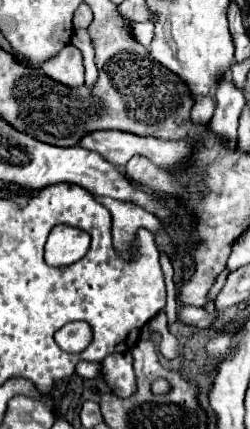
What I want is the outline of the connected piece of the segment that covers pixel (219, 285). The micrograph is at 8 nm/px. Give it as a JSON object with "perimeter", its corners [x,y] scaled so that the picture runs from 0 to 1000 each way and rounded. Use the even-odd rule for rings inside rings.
{"perimeter":[[[900,622],[900,627],[876,639],[876,643],[864,650],[864,660],[848,667],[844,676],[832,683],[828,706],[844,706],[864,697],[868,688],[892,671],[916,636],[916,629],[908,627],[908,622]]]}

